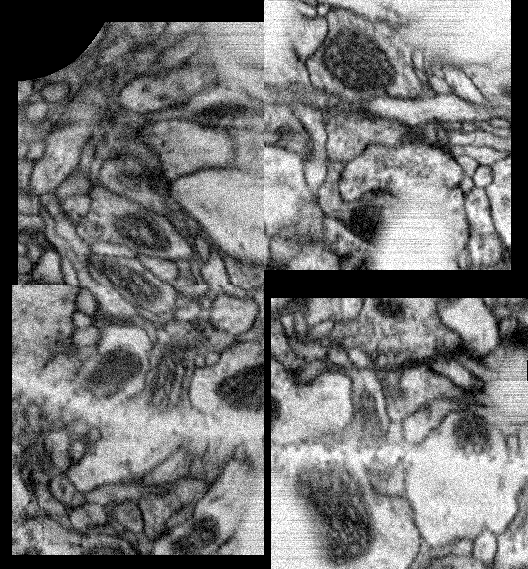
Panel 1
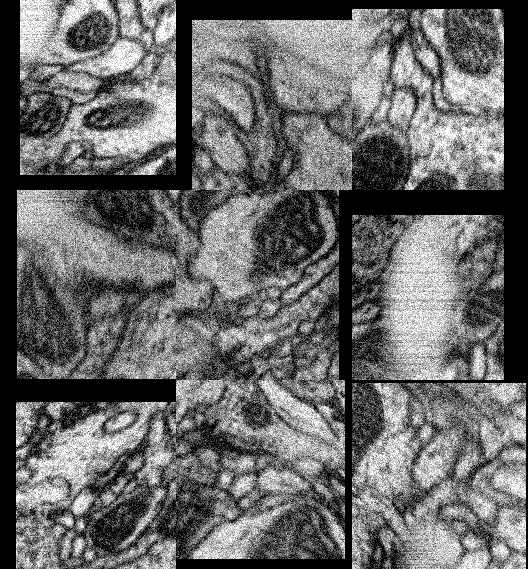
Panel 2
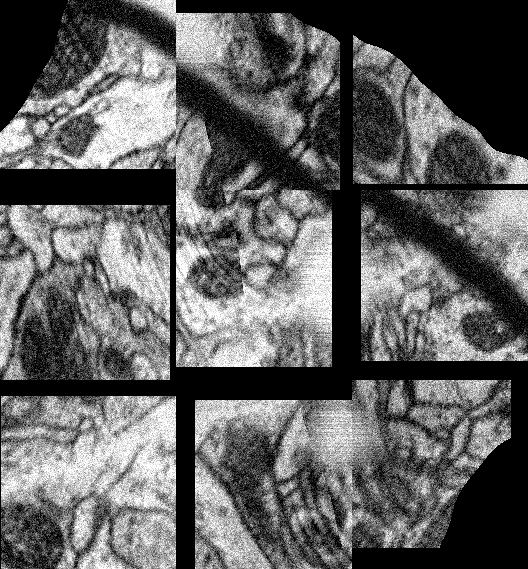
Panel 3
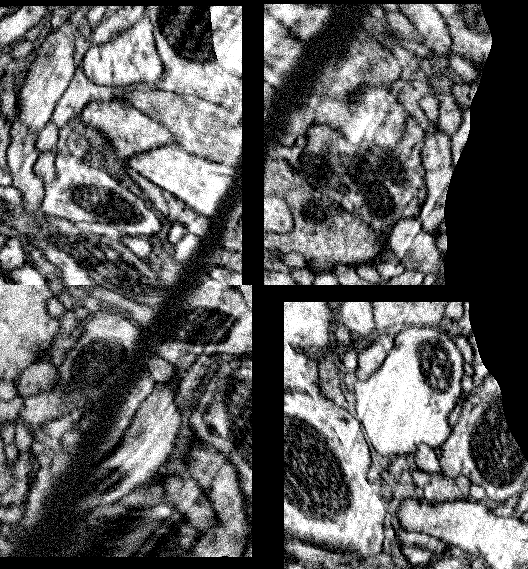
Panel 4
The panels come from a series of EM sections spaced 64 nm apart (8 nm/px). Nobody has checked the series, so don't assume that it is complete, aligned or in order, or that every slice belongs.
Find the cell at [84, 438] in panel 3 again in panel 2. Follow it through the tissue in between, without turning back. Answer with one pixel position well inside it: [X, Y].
[169, 339]

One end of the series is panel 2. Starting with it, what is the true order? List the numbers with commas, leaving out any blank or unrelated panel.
2, 1, 4, 3

